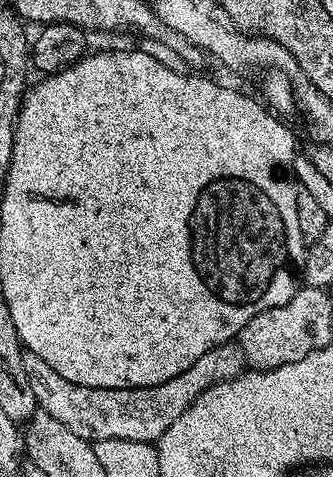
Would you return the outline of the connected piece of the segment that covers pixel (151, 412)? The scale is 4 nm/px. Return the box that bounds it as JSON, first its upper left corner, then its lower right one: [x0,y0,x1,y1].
[24,342,246,442]

